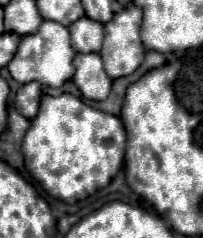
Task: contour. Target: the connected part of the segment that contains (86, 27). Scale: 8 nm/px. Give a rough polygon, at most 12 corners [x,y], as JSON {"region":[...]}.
{"region":[[87,16],[69,26],[77,52],[99,52],[103,24]]}

